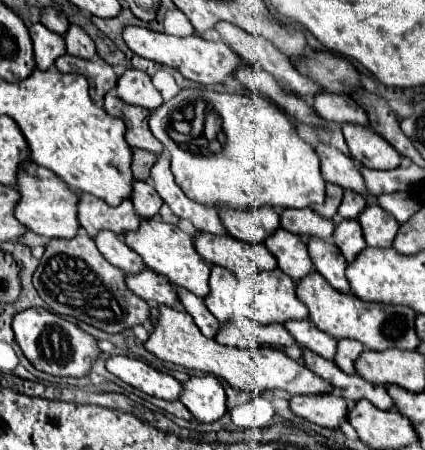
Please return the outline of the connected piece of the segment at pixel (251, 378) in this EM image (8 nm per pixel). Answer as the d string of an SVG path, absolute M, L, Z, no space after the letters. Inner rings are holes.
M159 306L159 318L153 324L153 332L149 334L145 348L161 360L179 364L189 370L211 372L221 380L227 380L233 388L245 392L263 392L263 390L287 390L289 394L321 394L331 392L329 382L313 374L307 366L299 366L297 360L281 354L281 350L273 350L271 346L263 346L257 350L237 350L233 346L221 346L215 338L205 338L201 330L197 330L193 318L185 314L185 310L177 310L171 306Z

